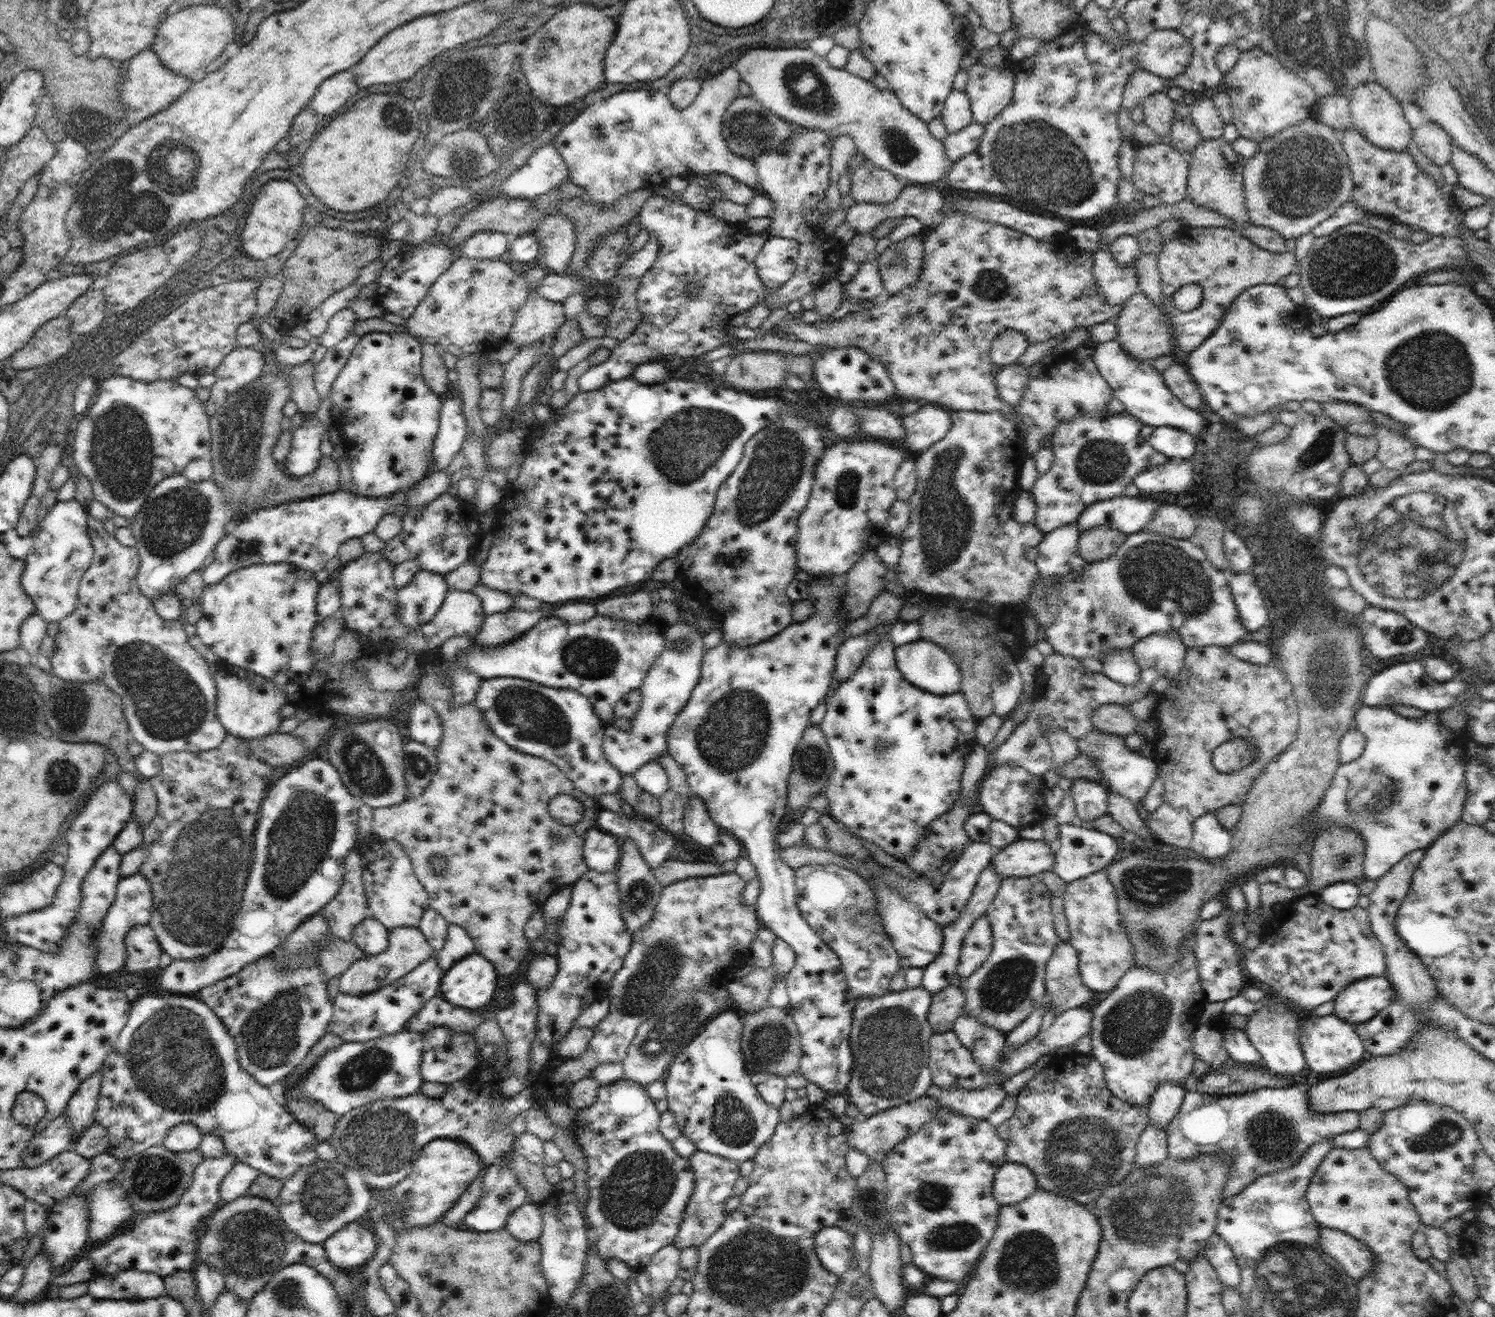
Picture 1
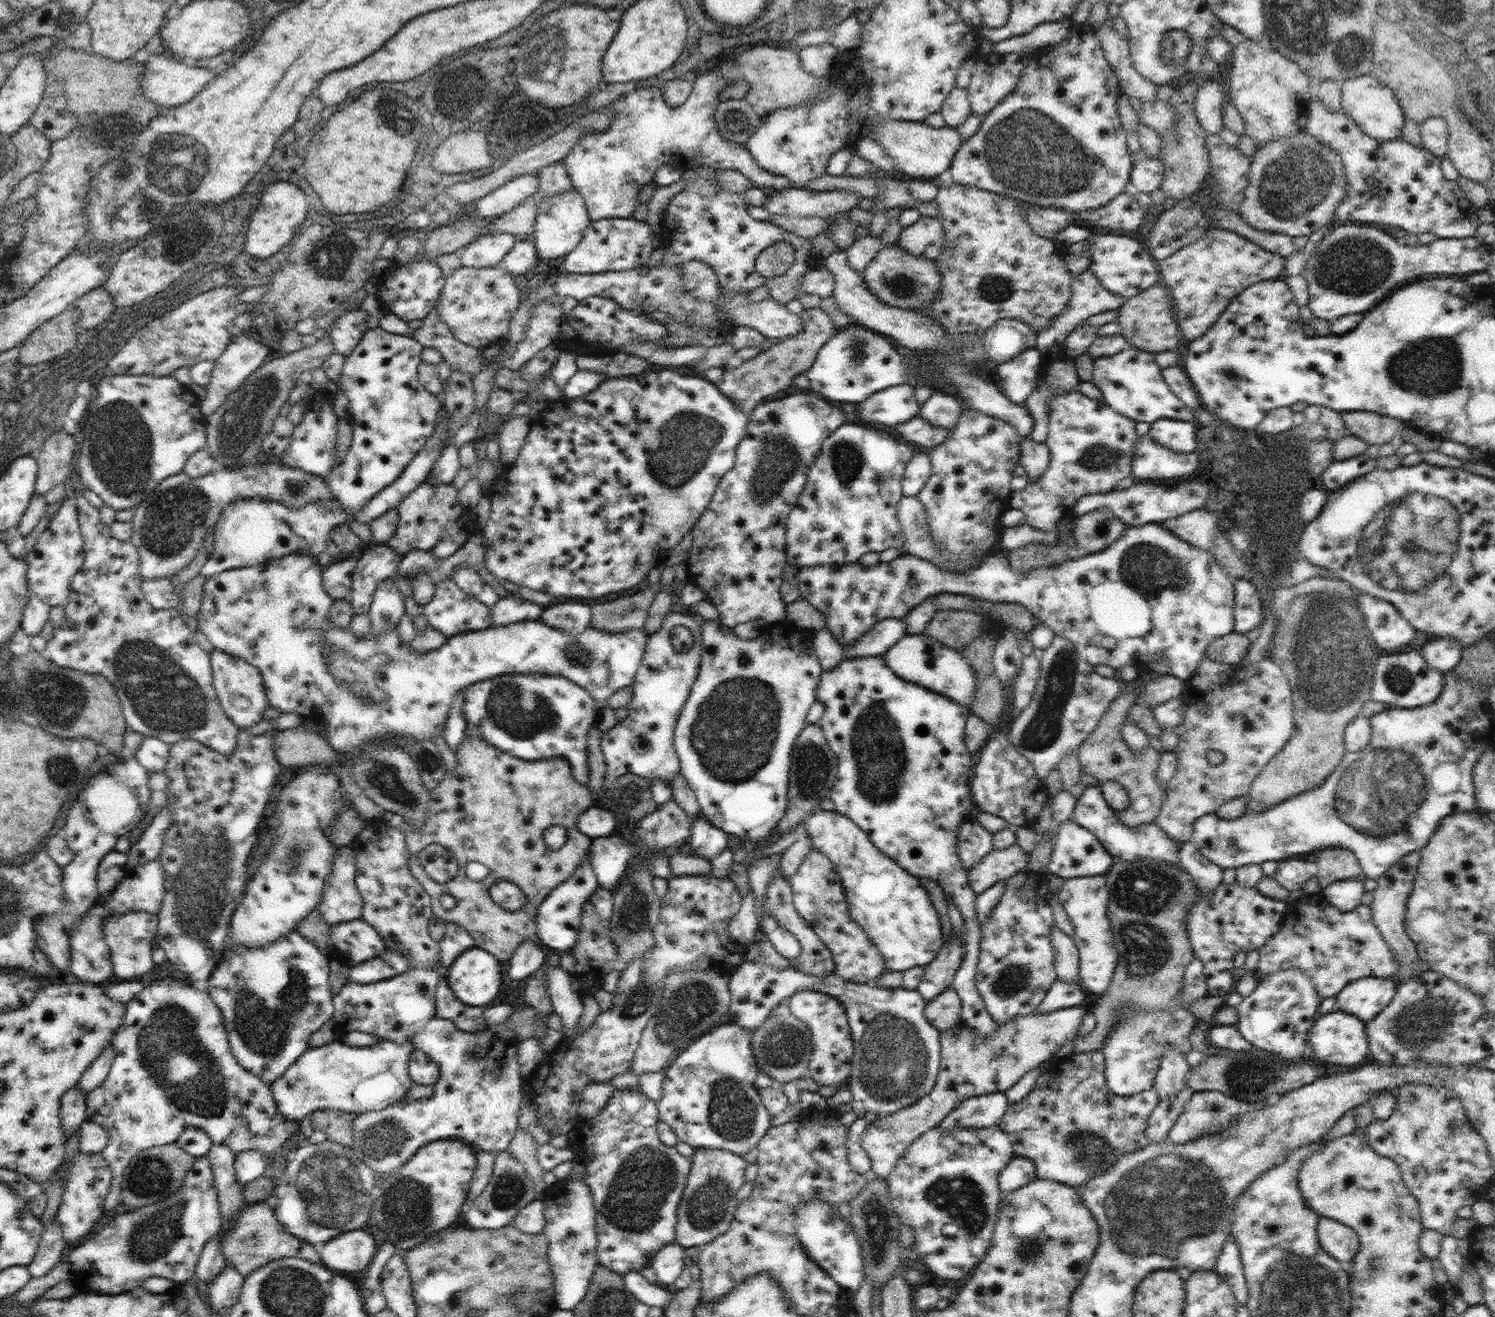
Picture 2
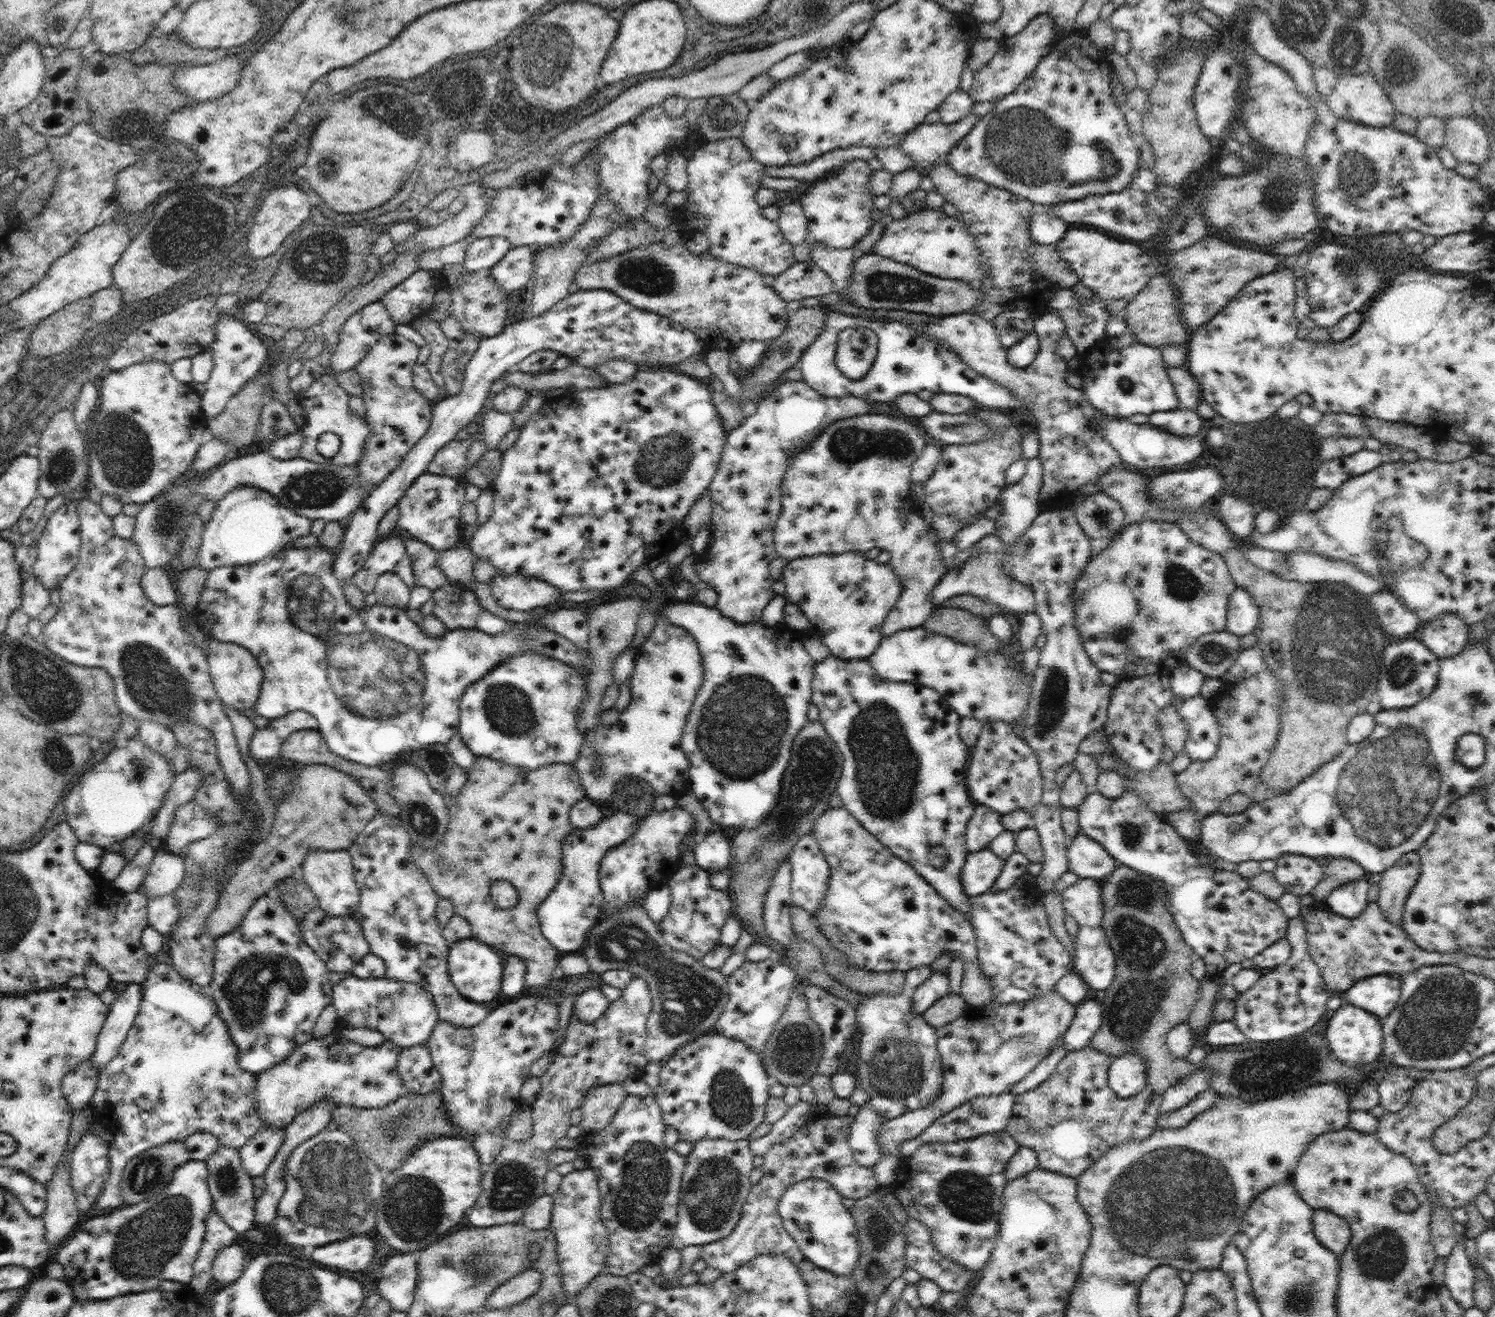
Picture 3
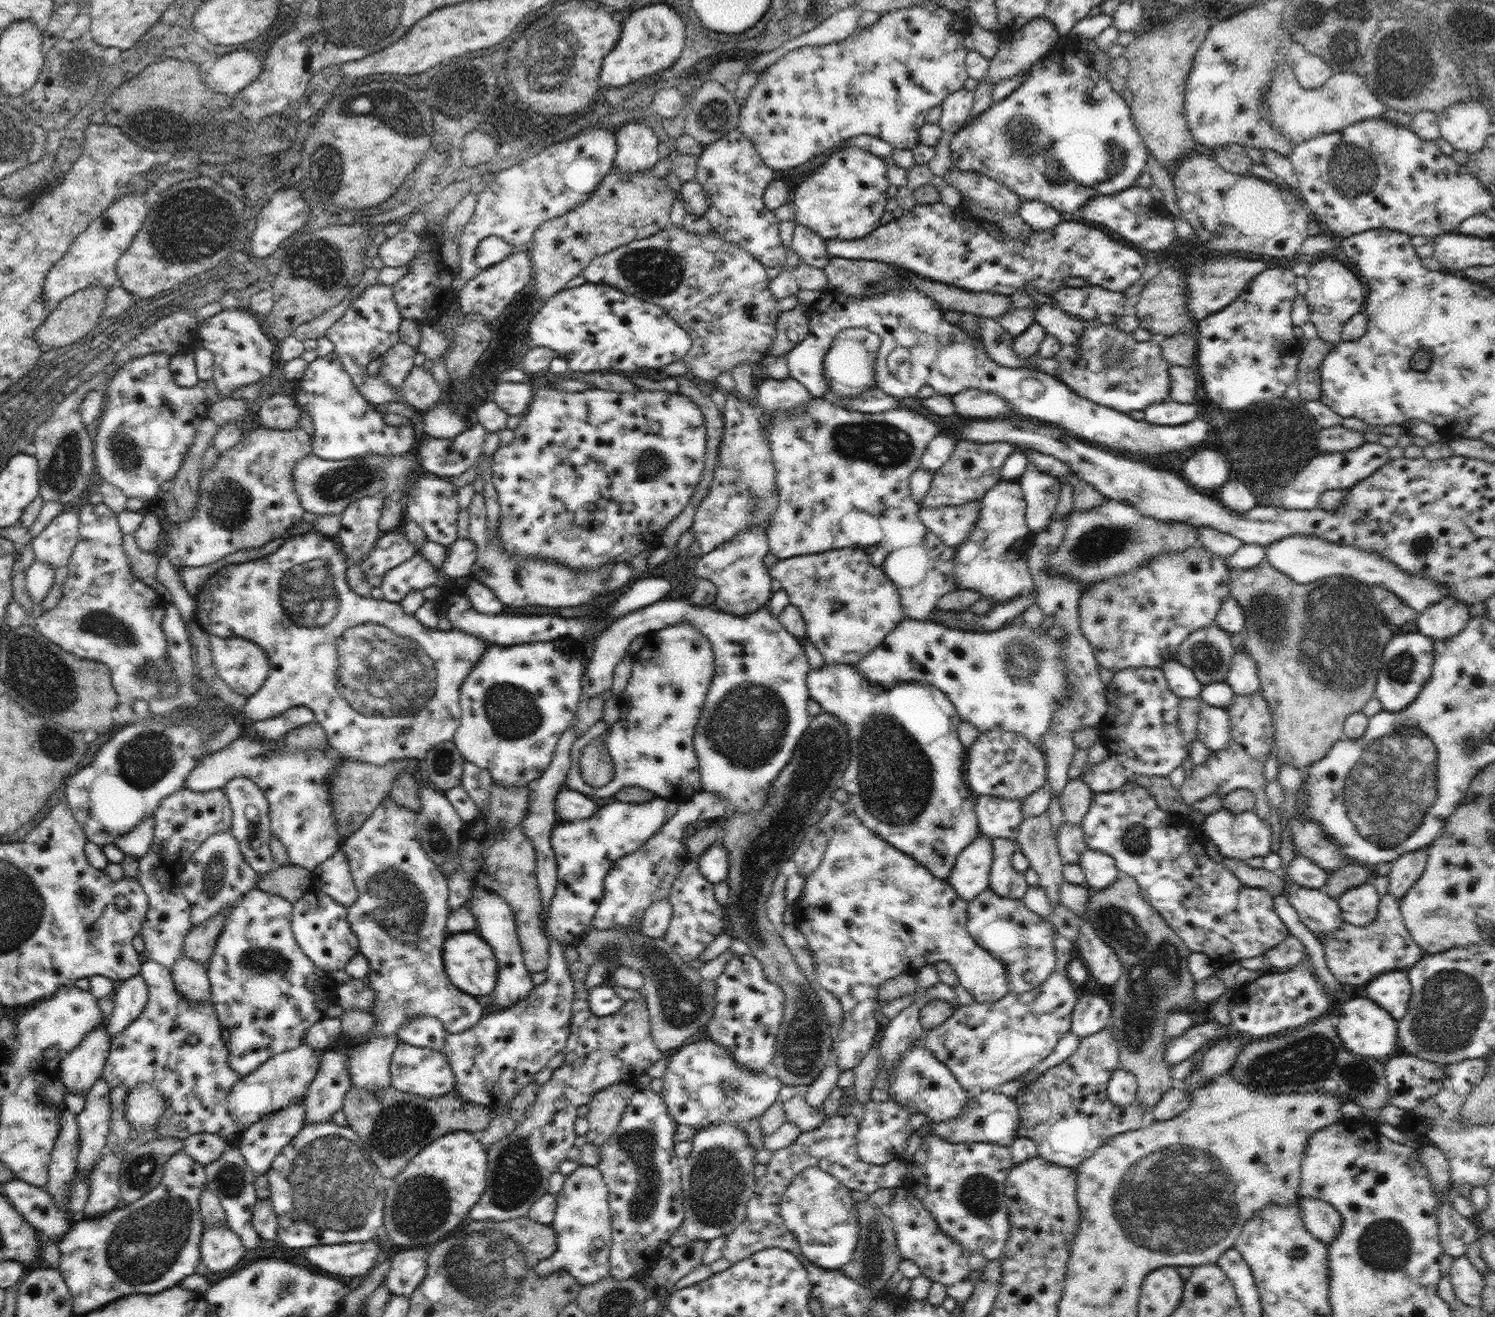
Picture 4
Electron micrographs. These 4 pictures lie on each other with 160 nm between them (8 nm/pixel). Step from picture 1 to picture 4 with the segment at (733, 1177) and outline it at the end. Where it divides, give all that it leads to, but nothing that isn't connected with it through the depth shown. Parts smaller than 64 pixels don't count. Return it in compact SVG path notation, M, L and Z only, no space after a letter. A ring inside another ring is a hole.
M714 1123L704 1127L692 1138L691 1153L681 1163L681 1184L685 1217L670 1237L672 1247L694 1240L714 1240L725 1236L746 1218L748 1201L754 1196L757 1178L754 1176L755 1153L746 1132L735 1123Z

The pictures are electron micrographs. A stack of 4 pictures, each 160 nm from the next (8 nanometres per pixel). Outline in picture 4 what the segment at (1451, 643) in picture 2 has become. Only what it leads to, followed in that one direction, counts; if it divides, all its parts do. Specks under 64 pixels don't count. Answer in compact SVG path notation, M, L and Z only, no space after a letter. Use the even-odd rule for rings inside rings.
M1448 595L1415 618L1418 632L1440 641L1460 634L1470 619L1468 605Z

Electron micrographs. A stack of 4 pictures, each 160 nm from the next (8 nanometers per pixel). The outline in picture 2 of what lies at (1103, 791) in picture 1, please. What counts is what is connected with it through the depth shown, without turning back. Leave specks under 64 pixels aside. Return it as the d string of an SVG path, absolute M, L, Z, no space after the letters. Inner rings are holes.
M1099 785L1086 786L1084 792L1077 798L1072 820L1076 821L1082 828L1086 828L1092 834L1095 834L1101 845L1113 856L1114 860L1132 862L1144 860L1166 861L1180 866L1180 844L1170 838L1155 821L1128 828L1118 819L1118 812L1106 802Z

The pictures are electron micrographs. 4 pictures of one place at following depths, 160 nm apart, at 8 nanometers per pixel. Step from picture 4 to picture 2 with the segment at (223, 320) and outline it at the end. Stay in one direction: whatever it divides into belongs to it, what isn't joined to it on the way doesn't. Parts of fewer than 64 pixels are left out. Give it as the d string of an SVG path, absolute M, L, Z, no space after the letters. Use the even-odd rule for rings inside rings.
M237 334L227 344L226 350L220 355L220 358L215 360L210 383L205 387L206 398L199 403L201 414L204 417L214 414L214 411L226 400L226 397L239 390L247 378L264 364L264 360L266 360L266 356L271 350L261 341L252 339L246 334Z

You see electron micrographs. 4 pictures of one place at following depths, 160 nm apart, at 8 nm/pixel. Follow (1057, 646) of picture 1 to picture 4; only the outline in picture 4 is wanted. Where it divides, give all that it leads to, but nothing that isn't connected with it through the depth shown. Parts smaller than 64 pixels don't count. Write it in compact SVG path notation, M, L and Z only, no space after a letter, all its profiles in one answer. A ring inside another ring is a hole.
M1192 545L1190 549L1180 551L1178 554L1158 553L1152 560L1140 563L1140 566L1138 566L1136 570L1130 570L1128 574L1124 574L1124 576L1120 576L1120 578L1104 580L1104 582L1100 582L1100 584L1090 586L1090 588L1084 590L1079 601L1078 617L1080 630L1082 630L1086 640L1090 642L1096 660L1102 668L1107 668L1114 673L1124 668L1140 668L1144 666L1161 668L1164 662L1176 659L1176 651L1178 651L1180 645L1184 643L1184 639L1186 639L1188 635L1216 622L1216 616L1220 611L1221 605L1230 597L1230 578L1231 570L1226 564L1226 558L1214 554L1202 545ZM844 547L843 549L832 549L821 553L779 559L778 563L774 567L768 569L768 574L770 574L772 579L776 579L780 582L782 590L785 590L788 594L788 603L796 606L797 609L800 610L800 613L805 620L805 628L807 632L806 639L808 642L813 643L821 652L826 665L836 665L838 663L856 665L861 658L864 658L867 655L867 653L874 650L876 646L879 646L884 641L884 638L886 638L903 619L904 607L902 607L902 600L900 599L898 589L896 589L896 586L886 577L885 571L882 567L876 567L872 564L872 561L870 561L870 555L864 551L864 548Z

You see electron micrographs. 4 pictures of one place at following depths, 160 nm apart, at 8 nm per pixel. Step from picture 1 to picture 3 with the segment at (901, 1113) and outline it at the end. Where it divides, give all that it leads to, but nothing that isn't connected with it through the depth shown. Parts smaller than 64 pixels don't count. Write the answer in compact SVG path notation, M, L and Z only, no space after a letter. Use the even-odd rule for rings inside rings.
M1053 989L1044 995L1030 999L1028 1002L1014 1002L1006 1006L994 1003L984 1007L974 1007L968 1004L964 1014L961 1014L956 1020L938 1027L936 1029L936 1034L938 1035L937 1050L942 1060L942 1069L944 1069L944 1086L940 1090L938 1100L934 1101L931 1104L932 1106L918 1108L916 1111L908 1112L906 1115L890 1121L886 1119L886 1122L882 1124L877 1138L881 1155L873 1166L878 1184L880 1186L890 1186L891 1183L895 1182L900 1164L902 1144L922 1134L936 1119L949 1114L950 1111L960 1107L968 1099L1000 1095L1011 1091L1044 1058L1047 1058L1050 1052L1062 1045L1065 1041L1064 1034L1070 1028L1076 1008L1076 1005L1070 1004L1065 998L1060 996L1057 990Z

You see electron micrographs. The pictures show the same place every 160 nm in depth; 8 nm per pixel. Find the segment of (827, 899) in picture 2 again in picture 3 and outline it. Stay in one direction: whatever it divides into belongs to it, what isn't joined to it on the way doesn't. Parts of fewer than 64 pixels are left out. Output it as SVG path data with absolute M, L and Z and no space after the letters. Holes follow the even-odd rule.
M813 833L802 835L789 854L792 865L791 899L814 918L829 889L830 865Z

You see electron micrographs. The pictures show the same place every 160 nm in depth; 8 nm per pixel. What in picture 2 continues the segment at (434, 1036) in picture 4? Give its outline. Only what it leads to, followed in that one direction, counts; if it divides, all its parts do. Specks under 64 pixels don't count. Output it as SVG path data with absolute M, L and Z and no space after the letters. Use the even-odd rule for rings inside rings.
M438 967L412 969L390 979L379 980L372 984L347 982L333 995L333 1019L336 1031L348 1034L359 1030L375 1034L378 1039L388 1039L402 1044L423 1029L435 1017L435 992L440 984L441 971Z

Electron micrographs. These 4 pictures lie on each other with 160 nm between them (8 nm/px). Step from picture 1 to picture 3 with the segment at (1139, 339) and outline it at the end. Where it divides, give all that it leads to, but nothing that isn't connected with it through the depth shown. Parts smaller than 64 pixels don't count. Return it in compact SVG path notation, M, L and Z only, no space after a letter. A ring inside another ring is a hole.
M1156 273L1150 282L1135 297L1130 298L1123 316L1128 331L1136 340L1156 348L1168 344L1185 344L1190 332L1185 327L1181 313L1178 311L1178 295L1168 275Z

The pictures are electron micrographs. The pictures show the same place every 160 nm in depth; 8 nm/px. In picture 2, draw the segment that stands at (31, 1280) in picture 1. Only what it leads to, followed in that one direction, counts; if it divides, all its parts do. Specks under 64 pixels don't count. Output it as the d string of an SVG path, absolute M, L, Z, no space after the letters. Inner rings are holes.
M57 1216L44 1226L34 1258L27 1264L31 1278L46 1276L56 1263L64 1259L67 1249Z

